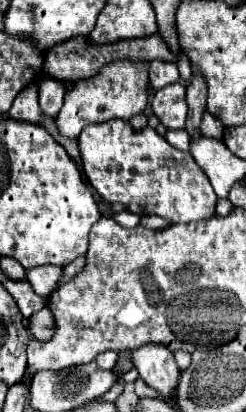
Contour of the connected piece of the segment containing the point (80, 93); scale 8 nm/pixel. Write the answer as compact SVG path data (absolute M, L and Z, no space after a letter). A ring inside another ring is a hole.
M116 62L110 66L104 66L100 74L96 74L96 78L88 78L88 80L80 80L76 84L76 88L72 88L72 92L66 94L64 98L64 106L58 114L58 132L64 138L78 138L78 134L88 126L88 124L98 124L98 122L106 122L112 118L132 118L140 112L144 112L146 108L146 100L148 100L148 64L146 62Z

